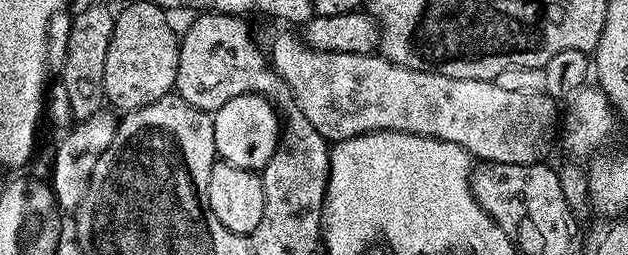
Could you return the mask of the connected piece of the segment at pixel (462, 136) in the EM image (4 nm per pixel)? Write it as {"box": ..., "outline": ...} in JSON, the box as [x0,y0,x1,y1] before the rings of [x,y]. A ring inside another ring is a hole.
{"box":[270,33,558,165],"outline":[[[280,33],[273,39],[270,64],[290,87],[296,108],[302,111],[302,115],[306,115],[306,119],[310,119],[314,131],[318,131],[318,135],[330,143],[345,141],[359,133],[398,131],[437,137],[446,143],[458,143],[458,147],[481,162],[535,165],[547,158],[544,156],[552,140],[555,137],[557,140],[558,105],[545,92],[506,91],[498,87],[495,81],[450,79],[450,75],[407,69],[376,53],[320,53],[317,49],[311,49],[307,41],[297,34],[296,37],[292,33]]]}

